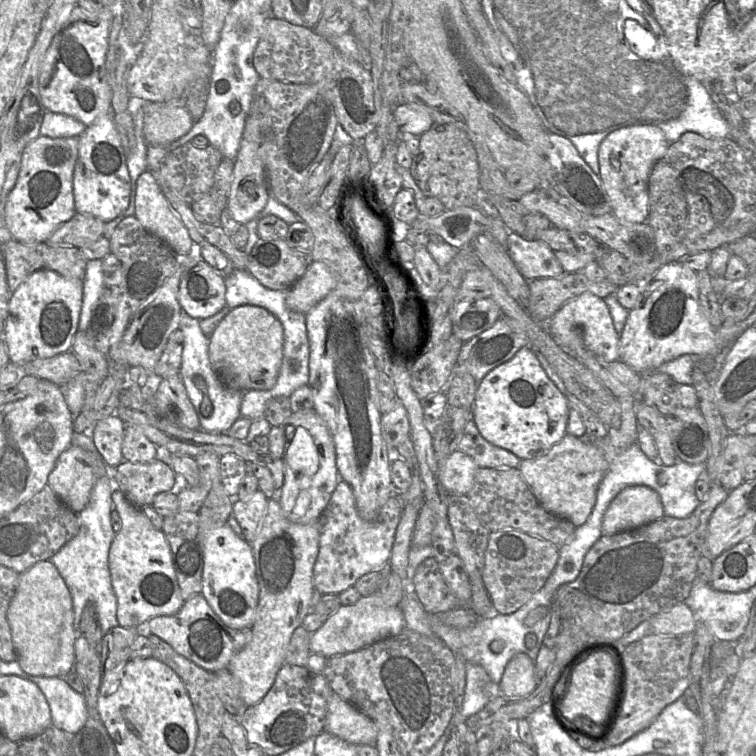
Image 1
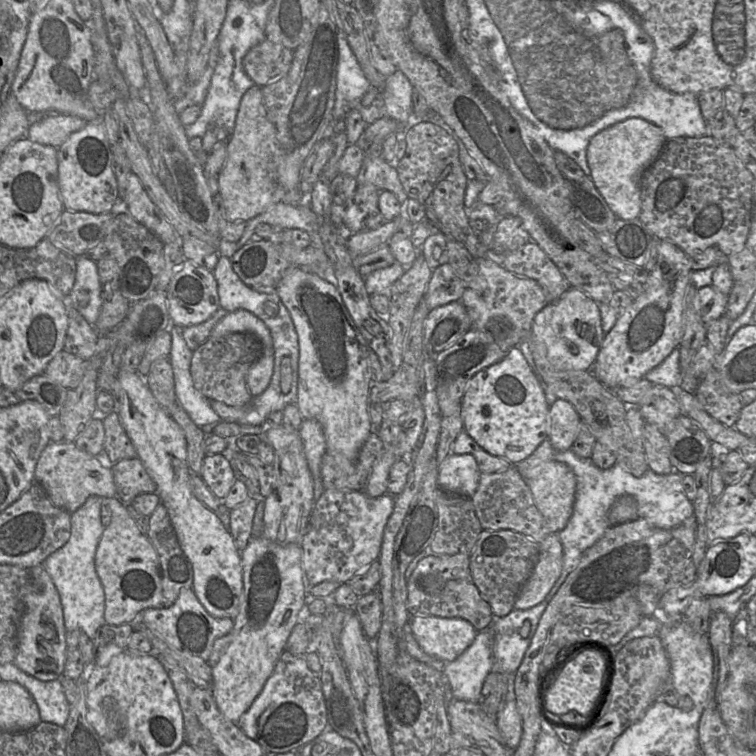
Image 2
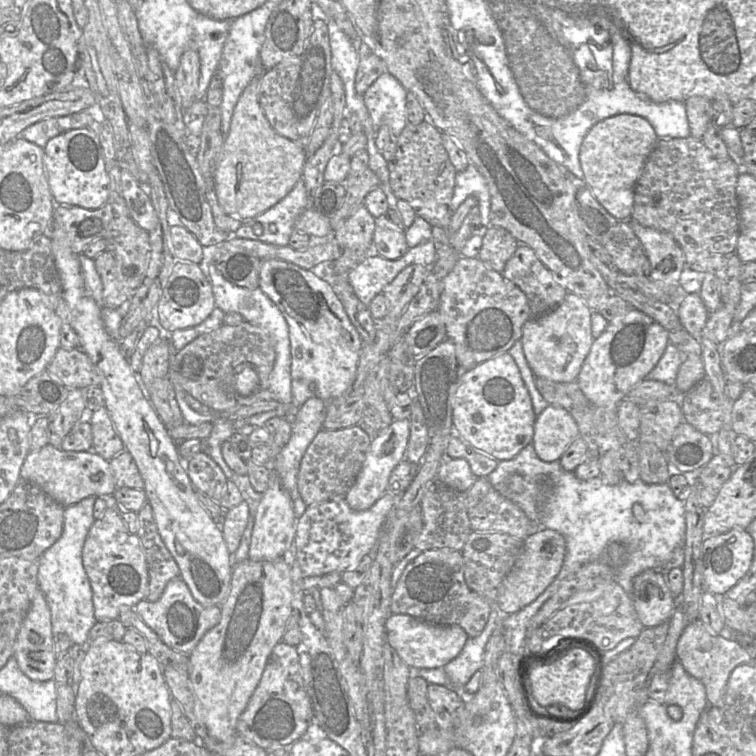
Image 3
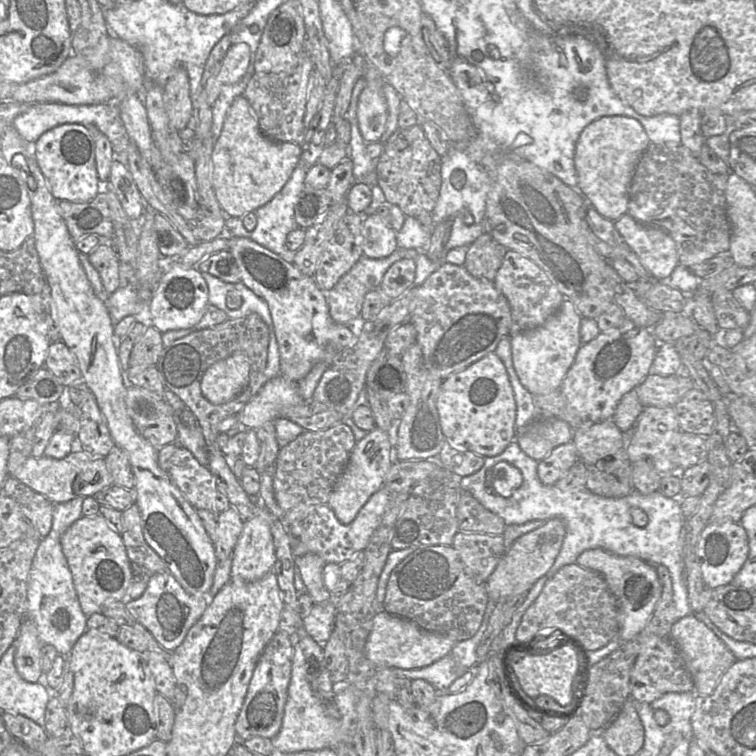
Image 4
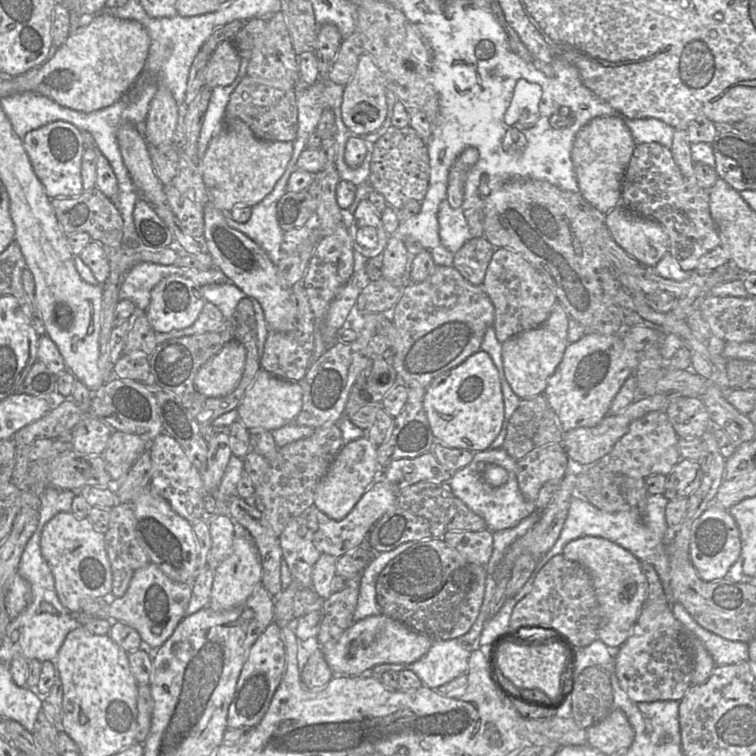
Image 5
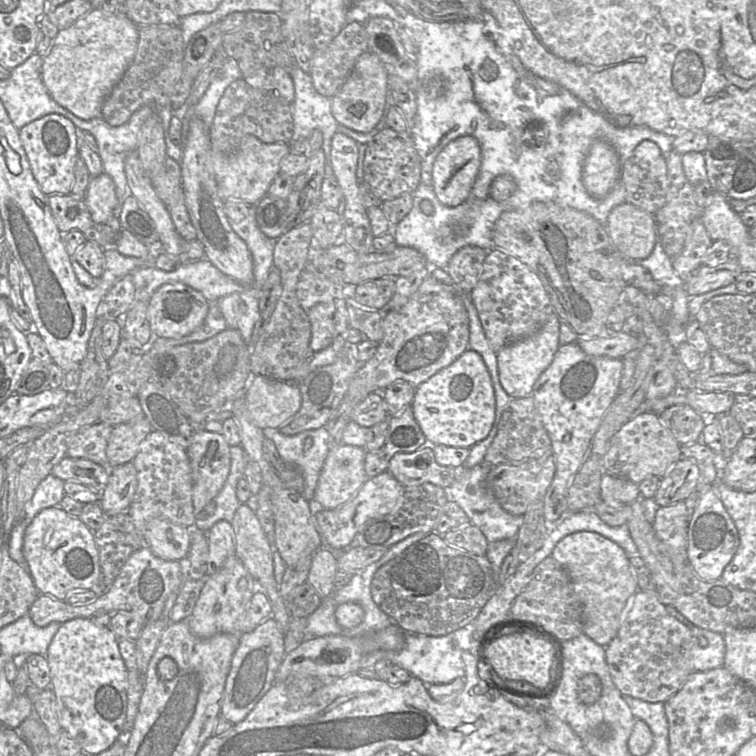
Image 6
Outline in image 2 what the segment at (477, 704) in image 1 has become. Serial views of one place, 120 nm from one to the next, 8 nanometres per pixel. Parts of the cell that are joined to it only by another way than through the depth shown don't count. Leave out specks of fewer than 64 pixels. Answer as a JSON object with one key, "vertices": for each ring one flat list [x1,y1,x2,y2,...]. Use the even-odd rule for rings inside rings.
{"vertices":[[493,626,478,631,472,644,455,660,447,662,443,674,454,699,478,702,481,705,482,687,493,669]]}

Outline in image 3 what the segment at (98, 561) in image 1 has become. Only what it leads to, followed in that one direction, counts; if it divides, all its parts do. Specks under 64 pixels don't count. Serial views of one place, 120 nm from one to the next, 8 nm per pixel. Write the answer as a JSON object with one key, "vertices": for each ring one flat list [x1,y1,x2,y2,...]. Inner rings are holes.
{"vertices":[[86,497,64,508,62,534,38,560,38,588,44,594,51,612,52,632,54,635,64,633,72,644,78,645,90,643,89,632,97,622,94,615,93,593,82,562,83,545,95,521,93,506,97,498]]}

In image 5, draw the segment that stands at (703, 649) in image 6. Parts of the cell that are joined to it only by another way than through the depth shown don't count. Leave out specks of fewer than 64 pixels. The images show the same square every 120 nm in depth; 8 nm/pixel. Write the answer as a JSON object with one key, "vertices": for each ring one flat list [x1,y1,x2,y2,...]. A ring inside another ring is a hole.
{"vertices":[[679,603,671,607,675,618,681,623,690,637,702,642,713,658,716,666,739,664,749,661,748,644,727,640,701,627]]}

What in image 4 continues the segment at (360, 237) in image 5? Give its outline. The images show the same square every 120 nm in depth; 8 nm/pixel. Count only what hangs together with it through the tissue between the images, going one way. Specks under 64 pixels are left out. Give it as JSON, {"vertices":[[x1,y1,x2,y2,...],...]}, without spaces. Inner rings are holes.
{"vertices":[[376,214,364,215,362,223,363,256,380,259,393,254,398,249,397,232]]}

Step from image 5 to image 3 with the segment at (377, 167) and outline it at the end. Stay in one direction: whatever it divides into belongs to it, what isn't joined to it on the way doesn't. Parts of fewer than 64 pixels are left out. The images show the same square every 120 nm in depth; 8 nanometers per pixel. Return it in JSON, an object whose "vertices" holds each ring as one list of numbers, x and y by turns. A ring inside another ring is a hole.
{"vertices":[[425,121,416,125,408,123,396,137,395,144,396,149,387,161,391,192,397,199,407,201,416,216,423,218,432,227,447,229,453,214,449,206,457,171,442,144,442,132]]}

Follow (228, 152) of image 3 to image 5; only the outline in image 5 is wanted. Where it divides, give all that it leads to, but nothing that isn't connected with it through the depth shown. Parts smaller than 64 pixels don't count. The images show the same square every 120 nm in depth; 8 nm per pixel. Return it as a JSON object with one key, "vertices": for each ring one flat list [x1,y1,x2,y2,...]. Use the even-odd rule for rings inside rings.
{"vertices":[[243,121,227,122,201,159,201,175,210,202,222,212,237,206,255,206,284,174,292,152,292,142,260,140]]}

